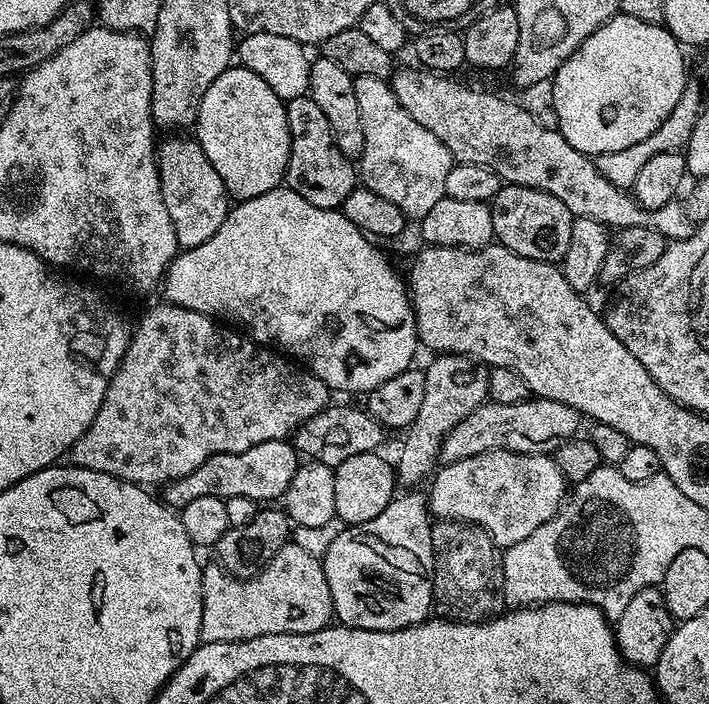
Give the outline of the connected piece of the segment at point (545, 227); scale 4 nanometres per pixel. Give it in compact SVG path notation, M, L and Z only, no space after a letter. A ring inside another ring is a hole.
M504 184L490 201L493 216L493 234L502 246L514 250L522 258L534 258L547 264L564 259L570 246L570 230L574 217L558 202L554 194L546 194L537 188L517 184Z

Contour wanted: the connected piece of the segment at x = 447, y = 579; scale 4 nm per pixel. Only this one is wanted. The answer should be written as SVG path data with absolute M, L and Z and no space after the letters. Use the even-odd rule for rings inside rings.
M459 520L432 525L432 602L437 617L480 624L505 607L504 558L485 528Z

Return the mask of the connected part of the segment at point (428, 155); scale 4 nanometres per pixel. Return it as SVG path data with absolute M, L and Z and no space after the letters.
M358 76L354 79L354 94L358 94L358 111L362 114L362 134L366 134L366 146L358 161L358 180L361 185L381 198L394 202L398 210L406 218L421 218L429 213L438 200L445 197L446 174L450 174L454 163L450 150L426 126L414 122L406 110L402 110L402 102L394 98L394 90L388 80L373 76Z

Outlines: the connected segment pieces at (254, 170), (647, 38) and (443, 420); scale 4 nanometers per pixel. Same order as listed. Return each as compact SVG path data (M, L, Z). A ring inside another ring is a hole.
M229 66L222 74L218 74L218 78L214 78L214 82L210 82L210 90L206 90L202 106L198 110L194 139L200 143L202 150L206 150L206 158L210 158L210 166L218 170L218 178L222 178L229 197L237 201L258 198L258 194L266 194L285 183L290 158L286 104L249 68Z
M623 14L611 16L562 66L552 77L554 86L554 110L558 110L558 131L574 150L583 156L593 158L610 154L610 150L626 150L642 138L650 138L666 114L674 110L678 98L682 98L686 77L684 77L684 52L679 40L669 34L663 24L642 22L642 18L630 18Z
M440 354L432 359L436 360L430 361L428 368L423 369L426 395L422 398L422 406L418 409L414 422L406 429L408 437L400 448L400 457L395 457L394 460L399 483L408 484L404 486L420 486L416 484L422 483L424 479L425 483L433 475L446 434L450 434L450 430L454 430L454 426L458 426L466 414L488 400L488 373L484 370L472 372L474 364L469 357Z

